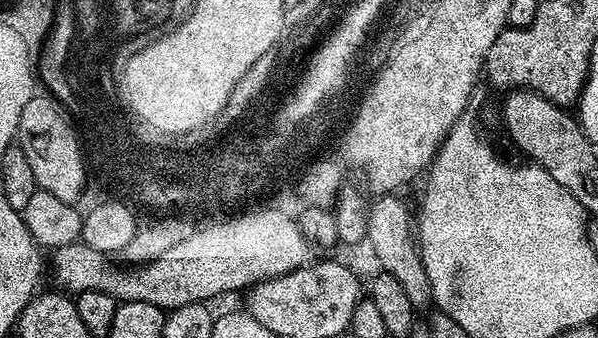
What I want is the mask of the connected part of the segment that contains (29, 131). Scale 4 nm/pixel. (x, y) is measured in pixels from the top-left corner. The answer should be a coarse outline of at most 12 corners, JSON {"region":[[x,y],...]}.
{"region":[[50,94],[21,109],[17,145],[36,188],[78,200],[81,140]]}

